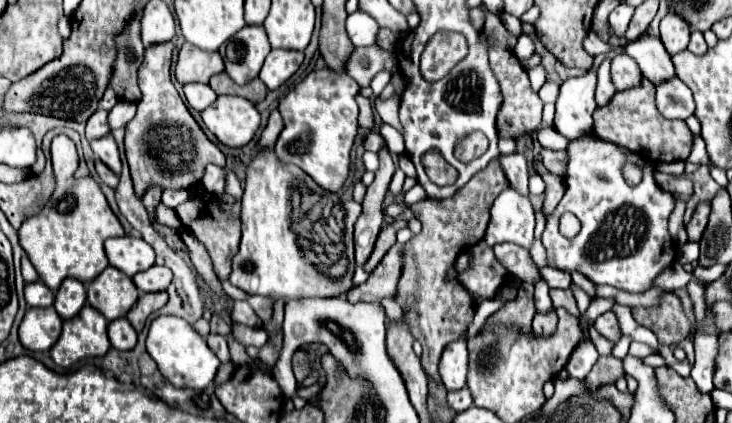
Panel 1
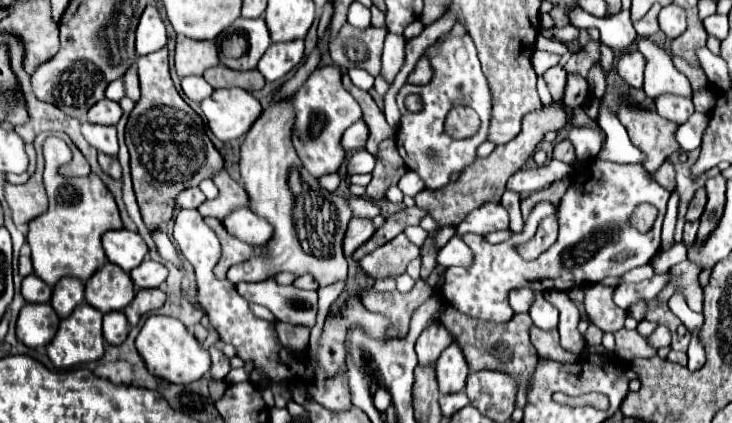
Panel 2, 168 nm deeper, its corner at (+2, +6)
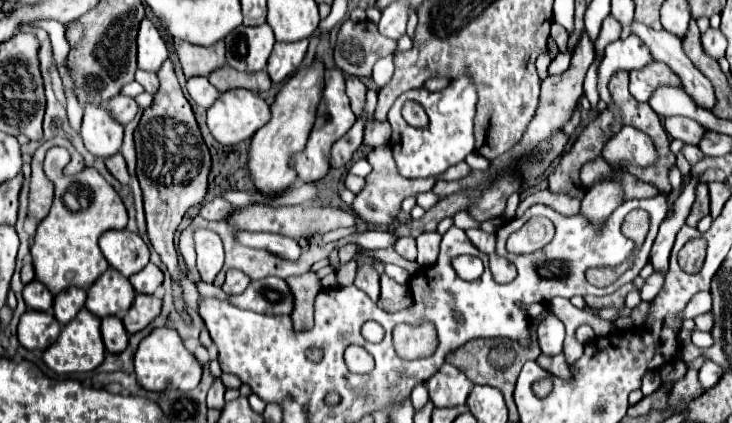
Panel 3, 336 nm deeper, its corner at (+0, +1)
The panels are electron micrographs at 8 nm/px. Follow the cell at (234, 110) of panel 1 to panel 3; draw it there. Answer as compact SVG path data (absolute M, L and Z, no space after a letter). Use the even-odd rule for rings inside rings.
M230 89L220 93L208 109L208 127L222 145L236 145L250 139L270 119L266 101L248 89Z

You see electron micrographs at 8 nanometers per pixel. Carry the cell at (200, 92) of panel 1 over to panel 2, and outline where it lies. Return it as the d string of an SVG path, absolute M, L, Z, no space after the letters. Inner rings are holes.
M202 76L182 78L182 90L192 102L202 102L204 98L208 98L214 92L214 88Z

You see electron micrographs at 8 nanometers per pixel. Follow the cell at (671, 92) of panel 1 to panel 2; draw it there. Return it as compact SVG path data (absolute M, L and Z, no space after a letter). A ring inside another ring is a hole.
M660 94L660 98L656 98L654 102L658 114L676 124L684 124L688 116L694 112L692 98L680 98L676 94Z

